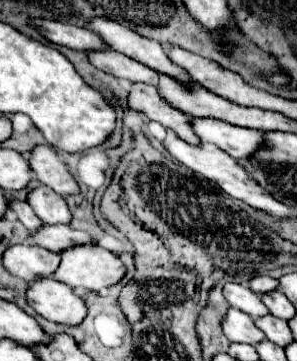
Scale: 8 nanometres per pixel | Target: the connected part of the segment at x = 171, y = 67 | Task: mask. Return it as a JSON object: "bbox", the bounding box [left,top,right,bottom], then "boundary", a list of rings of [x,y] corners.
{"bbox":[91,19,193,87],"boundary":[[[93,19],[91,29],[103,37],[103,41],[113,49],[119,51],[139,63],[145,63],[147,67],[169,75],[171,79],[177,79],[185,87],[191,87],[193,79],[187,71],[183,71],[179,65],[175,65],[169,55],[165,55],[163,47],[147,37],[137,35],[135,31],[111,21],[111,19]]]}

